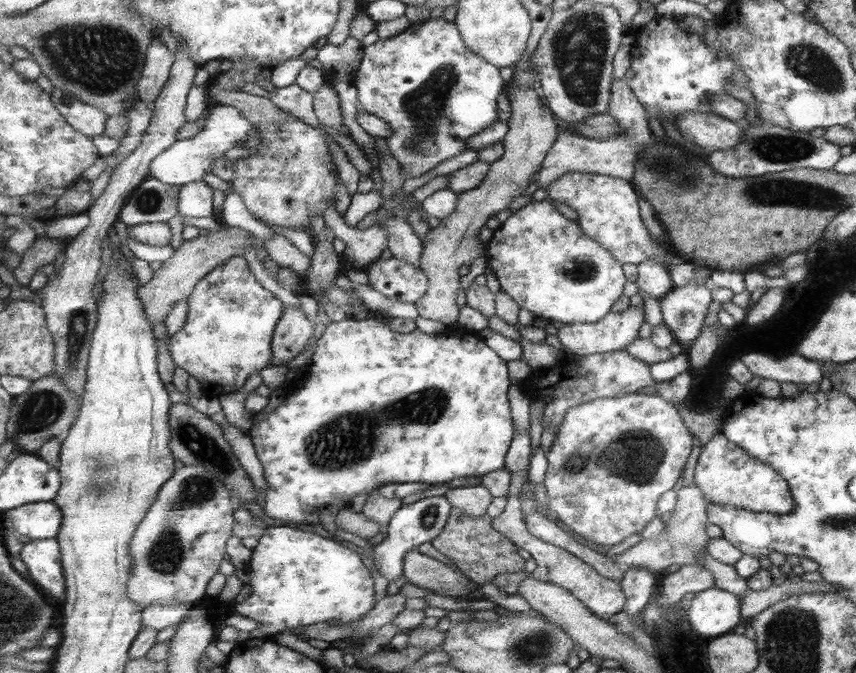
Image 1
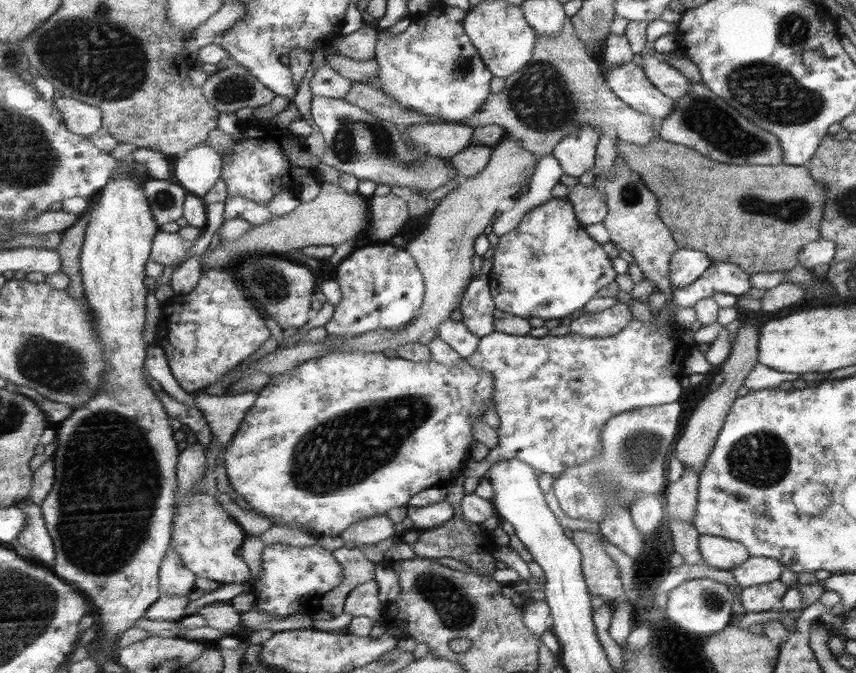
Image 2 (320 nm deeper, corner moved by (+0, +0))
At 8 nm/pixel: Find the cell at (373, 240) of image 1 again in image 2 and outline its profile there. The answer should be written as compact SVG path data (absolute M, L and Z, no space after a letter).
M393 193L385 196L373 195L370 198L372 208L372 223L370 224L369 238L374 244L390 242L393 236L399 234L403 224L411 219L409 204Z

